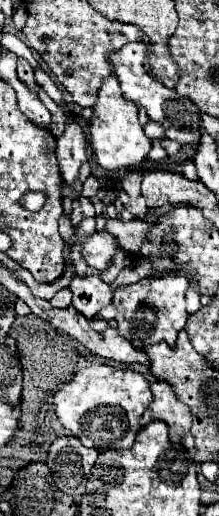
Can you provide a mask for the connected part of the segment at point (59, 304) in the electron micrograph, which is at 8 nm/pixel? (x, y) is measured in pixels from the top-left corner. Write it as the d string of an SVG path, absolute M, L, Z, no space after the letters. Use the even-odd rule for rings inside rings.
M69 288L59 290L50 302L52 306L55 306L55 308L67 308L69 302L71 302L71 290L69 290Z

